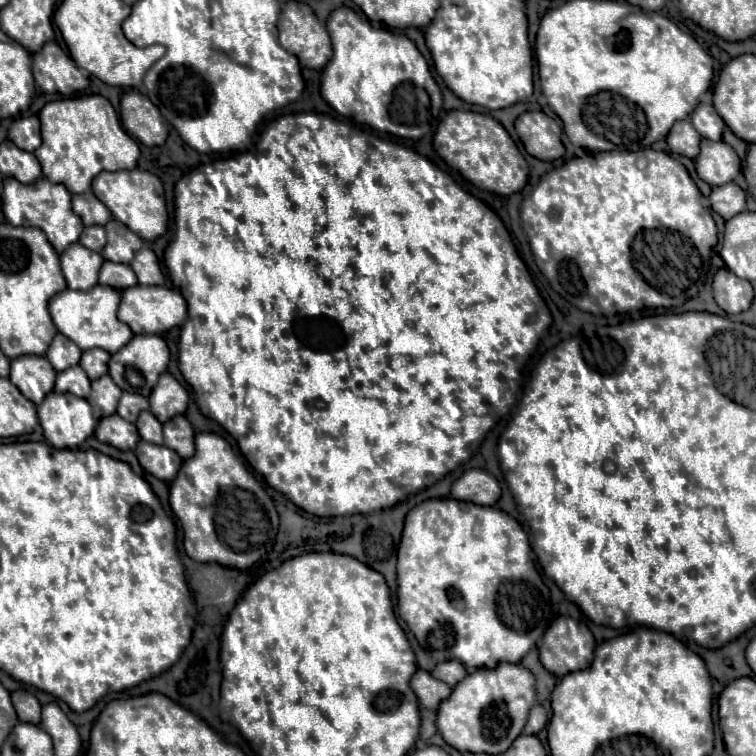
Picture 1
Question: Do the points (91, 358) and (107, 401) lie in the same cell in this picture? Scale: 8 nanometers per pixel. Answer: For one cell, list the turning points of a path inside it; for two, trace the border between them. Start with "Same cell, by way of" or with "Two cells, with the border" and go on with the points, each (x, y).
Two cells, with the border (91, 381), (98, 380), (98, 378), (101, 378), (102, 376), (108, 374)

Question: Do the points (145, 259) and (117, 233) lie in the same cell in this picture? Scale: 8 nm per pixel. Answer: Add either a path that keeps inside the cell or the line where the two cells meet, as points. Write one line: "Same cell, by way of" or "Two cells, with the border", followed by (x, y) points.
Two cells, with the border (130, 265), (131, 261), (133, 260), (133, 257), (136, 255), (136, 252), (139, 252), (146, 245)

